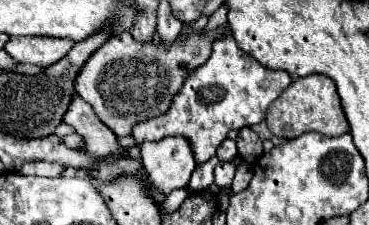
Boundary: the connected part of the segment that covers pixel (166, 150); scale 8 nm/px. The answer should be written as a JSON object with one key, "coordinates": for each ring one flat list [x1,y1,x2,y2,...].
{"coordinates":[[170,136,160,144,140,144,142,162,150,184,158,194,170,194,178,188,188,188,190,176,196,168,190,144,182,136]]}

